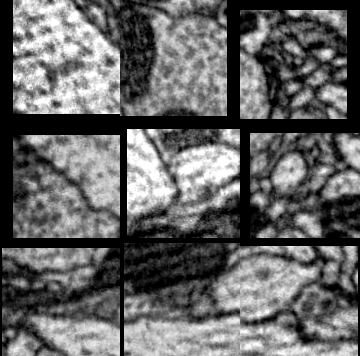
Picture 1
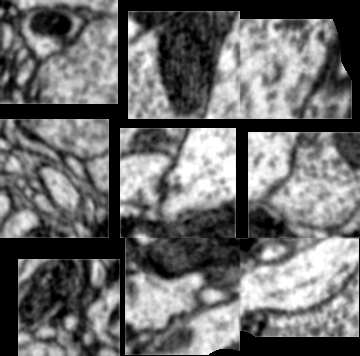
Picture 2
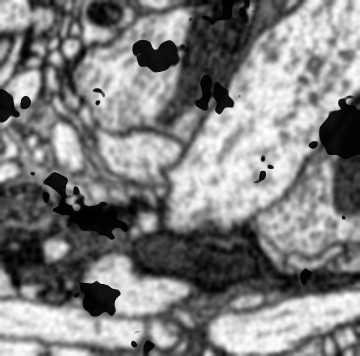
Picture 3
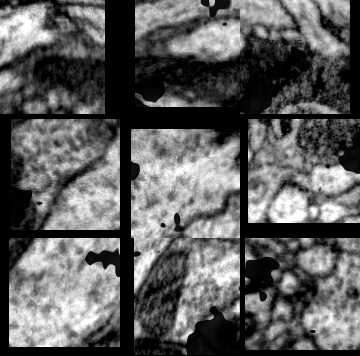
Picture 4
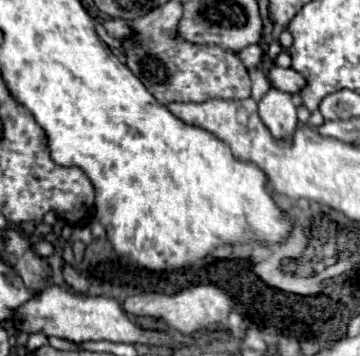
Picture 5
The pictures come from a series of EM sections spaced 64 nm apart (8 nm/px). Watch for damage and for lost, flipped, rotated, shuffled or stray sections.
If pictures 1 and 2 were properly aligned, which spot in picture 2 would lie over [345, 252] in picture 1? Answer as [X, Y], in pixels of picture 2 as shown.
[63, 326]

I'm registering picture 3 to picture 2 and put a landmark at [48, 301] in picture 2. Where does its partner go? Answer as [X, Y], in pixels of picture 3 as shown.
[2, 213]

